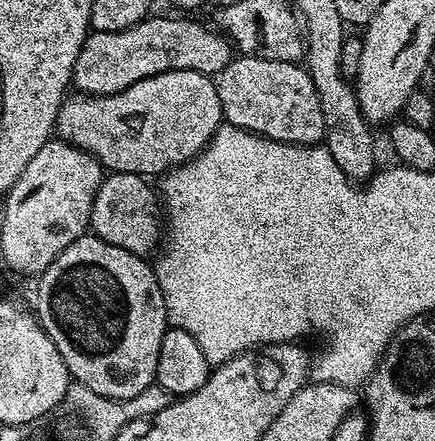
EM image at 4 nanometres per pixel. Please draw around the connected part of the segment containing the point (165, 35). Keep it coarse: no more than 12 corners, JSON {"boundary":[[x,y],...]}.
{"boundary":[[191,16],[88,33],[79,94],[161,72],[218,76],[233,47]]}

